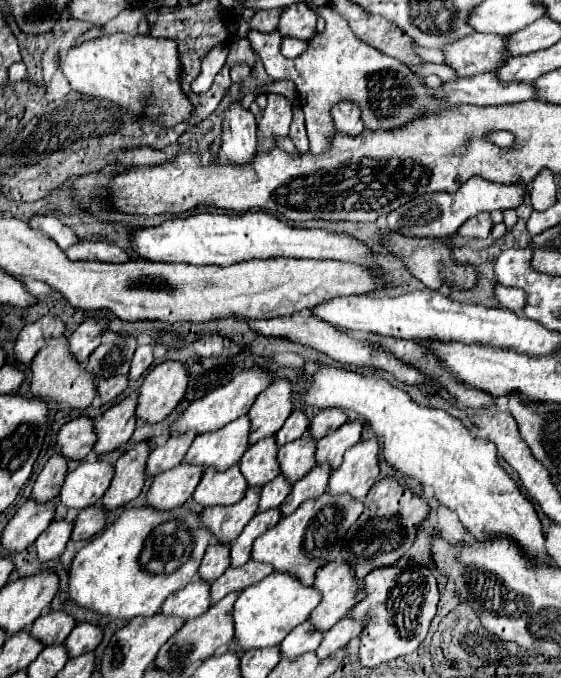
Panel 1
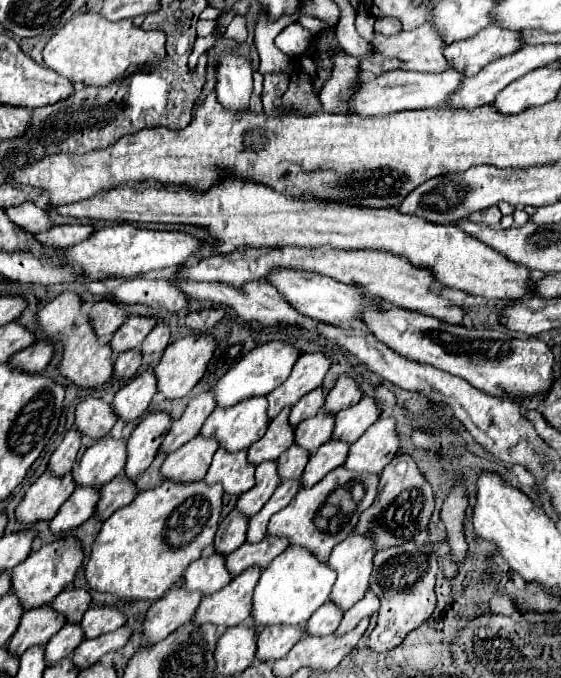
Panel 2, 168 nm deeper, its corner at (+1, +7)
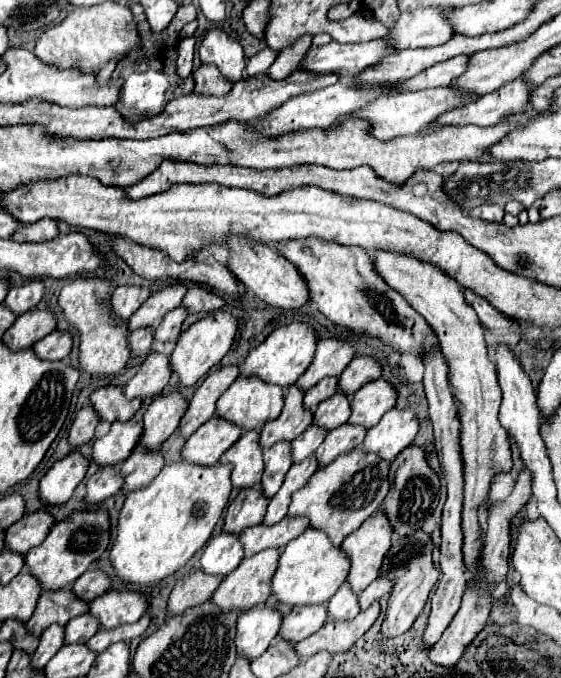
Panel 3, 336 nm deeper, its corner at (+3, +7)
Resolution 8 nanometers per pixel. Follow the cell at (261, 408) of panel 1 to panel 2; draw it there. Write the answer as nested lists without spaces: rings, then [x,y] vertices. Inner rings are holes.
[[[323,352],[303,354],[297,360],[291,376],[267,396],[269,398],[269,418],[275,418],[281,412],[281,408],[297,404],[301,396],[319,388],[329,366],[331,366],[331,358],[327,358]]]

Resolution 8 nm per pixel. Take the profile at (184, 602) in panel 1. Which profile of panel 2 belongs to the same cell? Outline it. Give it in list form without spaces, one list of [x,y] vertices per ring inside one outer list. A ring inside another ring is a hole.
[[[213,552],[213,554],[201,556],[191,566],[187,566],[183,588],[199,590],[207,596],[207,594],[221,590],[231,580],[233,580],[233,576],[227,572],[225,556],[219,552]]]

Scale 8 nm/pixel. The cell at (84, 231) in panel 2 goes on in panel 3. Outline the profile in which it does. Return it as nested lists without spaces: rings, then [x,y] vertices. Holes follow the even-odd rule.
[[[45,218],[45,220],[39,220],[35,224],[27,224],[21,230],[17,230],[13,234],[13,240],[21,240],[21,242],[45,242],[45,240],[53,240],[57,236],[59,236],[57,220]]]

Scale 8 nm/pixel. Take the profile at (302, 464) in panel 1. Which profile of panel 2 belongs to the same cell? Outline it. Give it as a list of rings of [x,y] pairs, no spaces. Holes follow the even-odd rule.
[[[321,410],[319,414],[303,420],[295,430],[295,442],[303,446],[309,452],[315,452],[321,444],[325,444],[331,438],[335,424],[335,414],[329,414]]]

